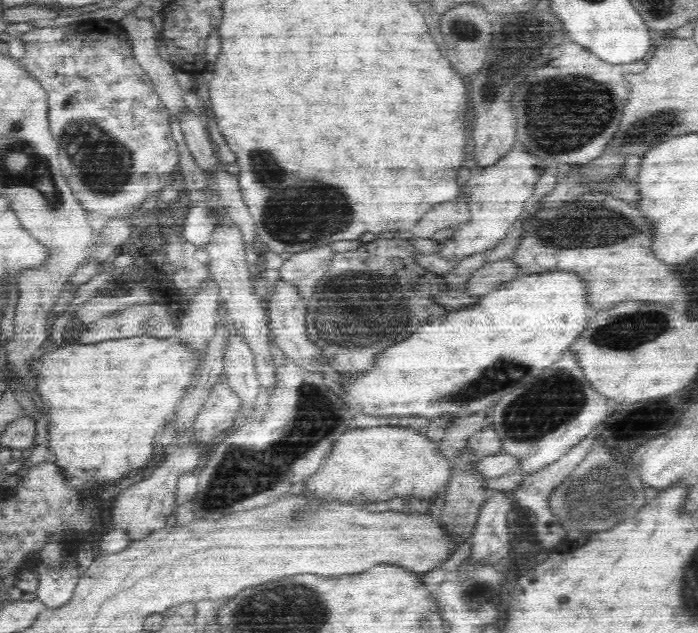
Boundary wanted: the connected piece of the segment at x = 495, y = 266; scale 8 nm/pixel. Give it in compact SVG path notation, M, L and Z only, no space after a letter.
M506 259L482 263L464 280L464 292L481 297L503 283L516 279L519 275L516 265Z

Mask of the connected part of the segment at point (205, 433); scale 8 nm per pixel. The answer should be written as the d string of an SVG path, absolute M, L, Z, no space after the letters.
M214 384L210 386L206 404L196 416L194 426L198 440L212 440L220 436L224 430L236 428L236 412L240 408L240 400L236 400L234 392L226 384Z

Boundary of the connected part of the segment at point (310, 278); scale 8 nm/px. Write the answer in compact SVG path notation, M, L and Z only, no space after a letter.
M332 243L318 244L306 250L298 250L284 260L279 269L284 280L295 282L300 292L309 298L314 292L314 286L328 270L334 256Z

